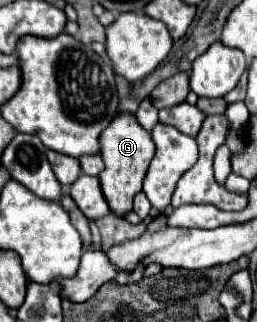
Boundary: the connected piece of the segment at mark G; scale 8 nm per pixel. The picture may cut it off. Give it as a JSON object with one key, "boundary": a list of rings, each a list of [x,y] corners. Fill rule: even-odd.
{"boundary":[[[118,113],[100,135],[100,155],[106,163],[106,169],[98,175],[102,193],[112,213],[124,217],[128,211],[132,211],[134,195],[142,191],[142,179],[154,157],[154,141],[150,133],[144,131],[144,127],[140,127],[134,113]]]}

